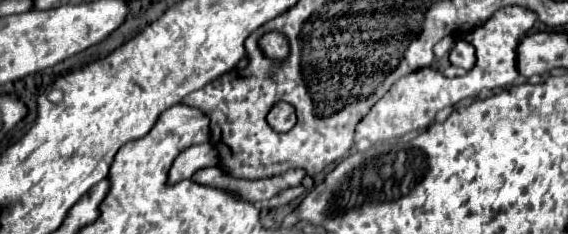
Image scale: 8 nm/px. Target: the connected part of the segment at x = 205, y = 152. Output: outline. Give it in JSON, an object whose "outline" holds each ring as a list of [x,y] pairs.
{"outline":[[[211,143],[191,145],[187,147],[175,161],[169,171],[169,183],[177,183],[181,179],[191,179],[191,175],[207,165],[217,165],[219,157]]]}

